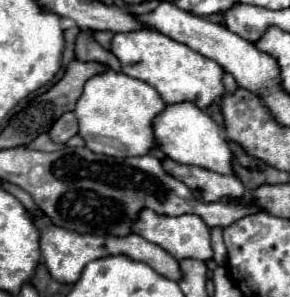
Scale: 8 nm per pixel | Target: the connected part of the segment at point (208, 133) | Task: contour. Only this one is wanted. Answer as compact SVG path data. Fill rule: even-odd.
M191 101L165 105L163 113L159 113L159 117L155 117L153 121L153 137L155 137L155 145L173 161L179 161L183 165L197 165L203 169L211 169L221 175L233 175L231 151L221 127L207 115L207 111L199 109Z

